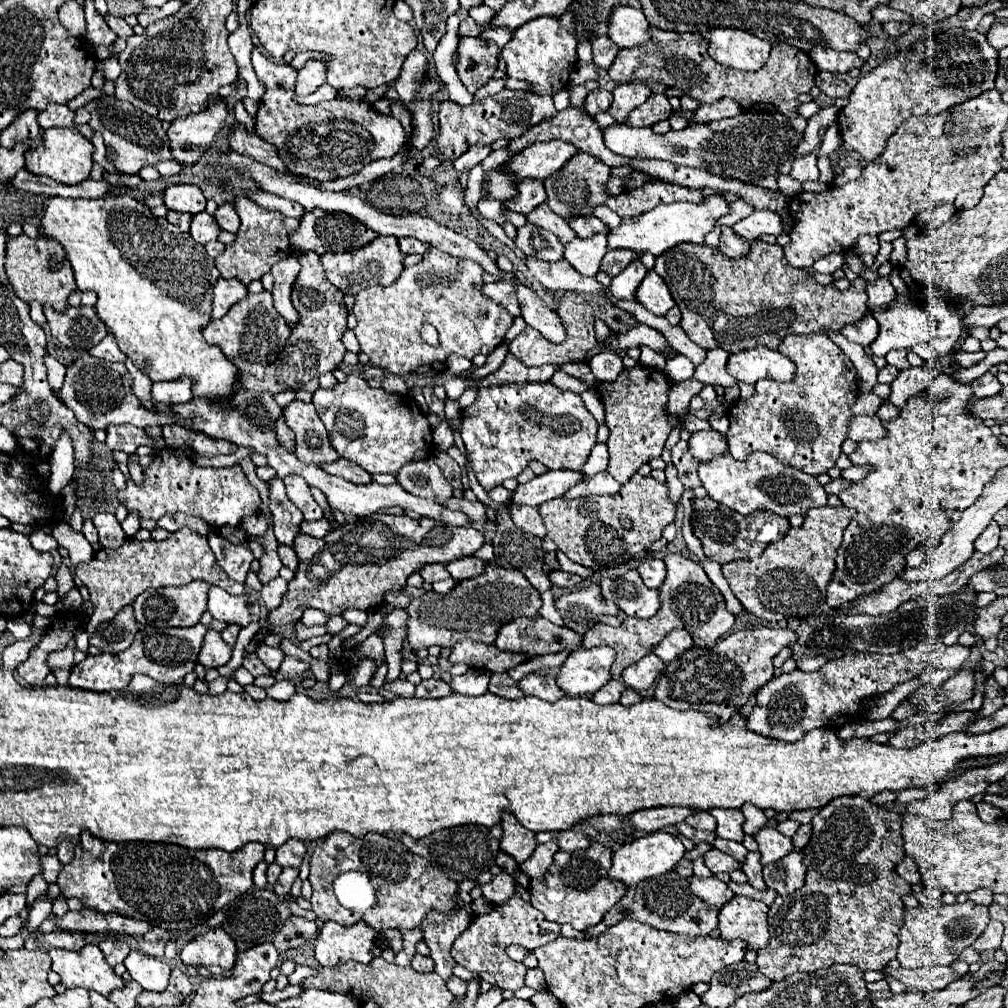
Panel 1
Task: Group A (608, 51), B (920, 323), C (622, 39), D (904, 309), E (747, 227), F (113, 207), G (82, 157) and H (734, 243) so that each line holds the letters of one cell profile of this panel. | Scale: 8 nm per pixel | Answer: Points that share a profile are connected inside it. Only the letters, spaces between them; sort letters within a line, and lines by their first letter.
A
B D
C
E
F
G
H

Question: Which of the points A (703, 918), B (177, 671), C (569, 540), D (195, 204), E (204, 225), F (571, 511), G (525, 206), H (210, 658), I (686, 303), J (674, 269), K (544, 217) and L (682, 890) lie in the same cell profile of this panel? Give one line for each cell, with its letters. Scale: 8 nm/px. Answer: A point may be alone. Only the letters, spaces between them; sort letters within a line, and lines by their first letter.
A L
B
C F
D
E
G
H
I J
K

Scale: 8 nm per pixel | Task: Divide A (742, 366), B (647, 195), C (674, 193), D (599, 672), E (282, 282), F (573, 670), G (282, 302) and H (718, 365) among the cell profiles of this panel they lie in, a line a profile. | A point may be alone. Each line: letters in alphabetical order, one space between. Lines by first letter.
A
B C
D F
E G
H

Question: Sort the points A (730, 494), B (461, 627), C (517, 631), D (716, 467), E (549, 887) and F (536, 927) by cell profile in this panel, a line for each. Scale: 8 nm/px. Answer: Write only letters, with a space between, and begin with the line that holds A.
A D
B
C
E
F

